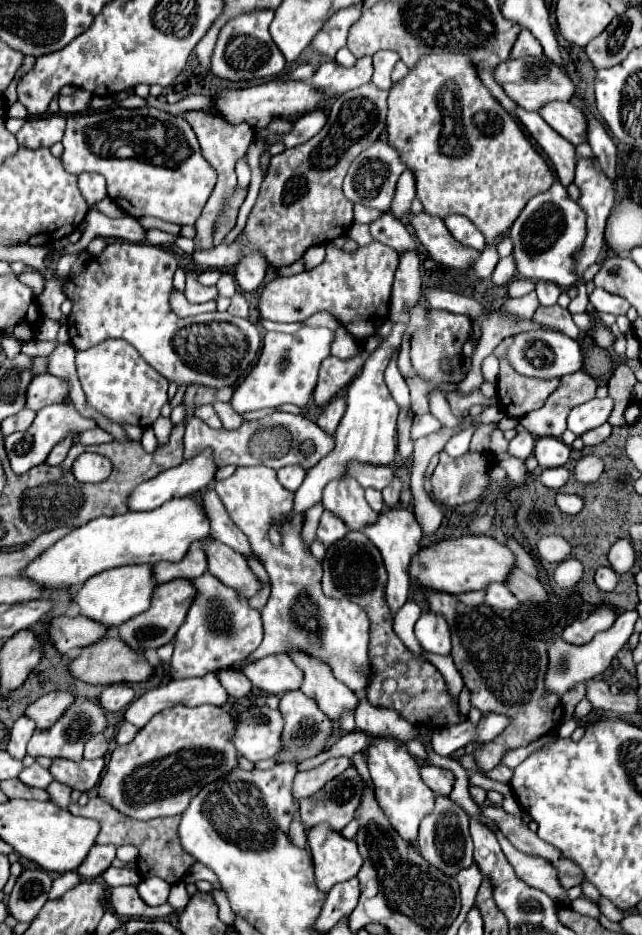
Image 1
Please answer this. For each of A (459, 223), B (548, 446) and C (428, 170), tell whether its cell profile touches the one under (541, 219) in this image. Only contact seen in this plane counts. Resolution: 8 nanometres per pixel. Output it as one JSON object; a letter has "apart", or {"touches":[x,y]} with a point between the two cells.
{"A":"apart","B":"apart","C":{"touches":[526,202]}}

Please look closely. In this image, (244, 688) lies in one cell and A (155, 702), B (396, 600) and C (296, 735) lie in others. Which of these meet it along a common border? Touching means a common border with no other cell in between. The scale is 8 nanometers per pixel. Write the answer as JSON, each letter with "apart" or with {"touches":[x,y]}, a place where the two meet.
{"A":{"touches":[223,685]},"B":"apart","C":"apart"}

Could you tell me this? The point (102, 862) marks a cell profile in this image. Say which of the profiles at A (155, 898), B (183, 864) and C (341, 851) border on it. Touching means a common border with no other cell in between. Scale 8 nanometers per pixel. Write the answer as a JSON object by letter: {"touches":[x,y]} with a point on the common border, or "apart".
{"A":"apart","B":{"touches":[107,843]},"C":"apart"}

